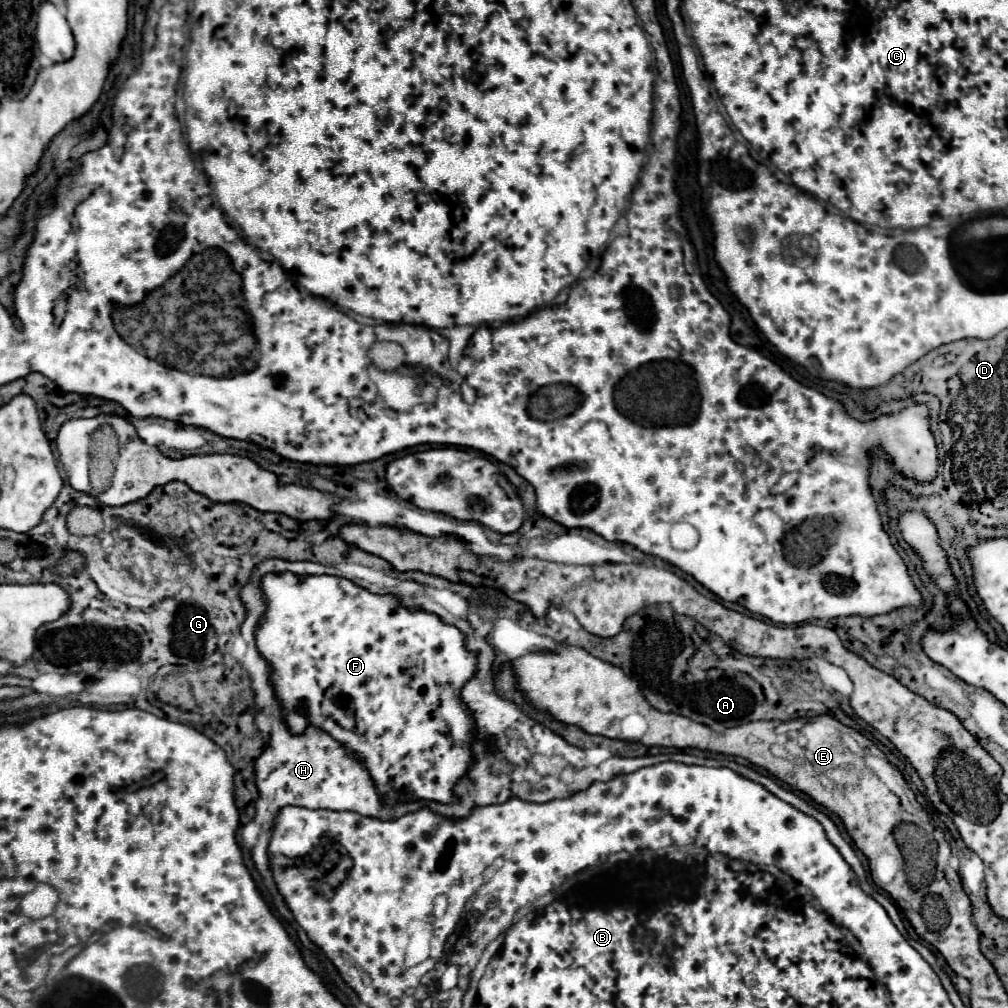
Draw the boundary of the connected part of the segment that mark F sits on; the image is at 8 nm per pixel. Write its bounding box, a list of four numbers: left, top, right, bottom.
[255,572,475,804]

